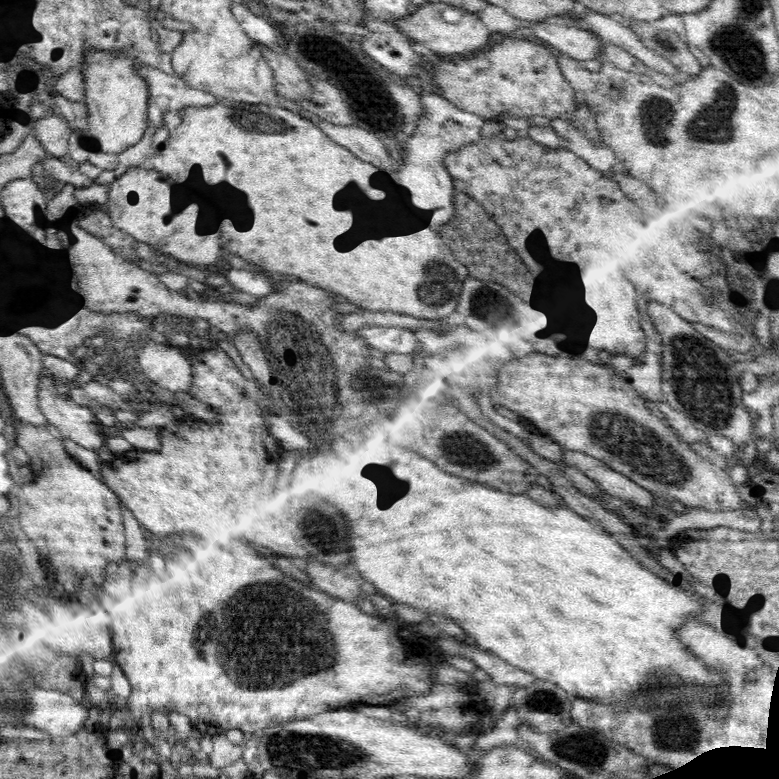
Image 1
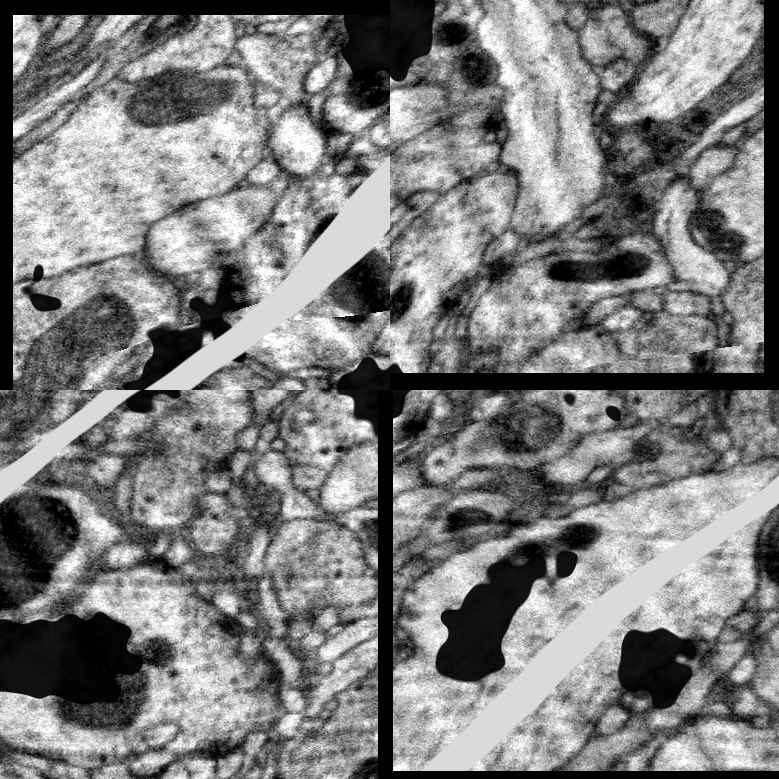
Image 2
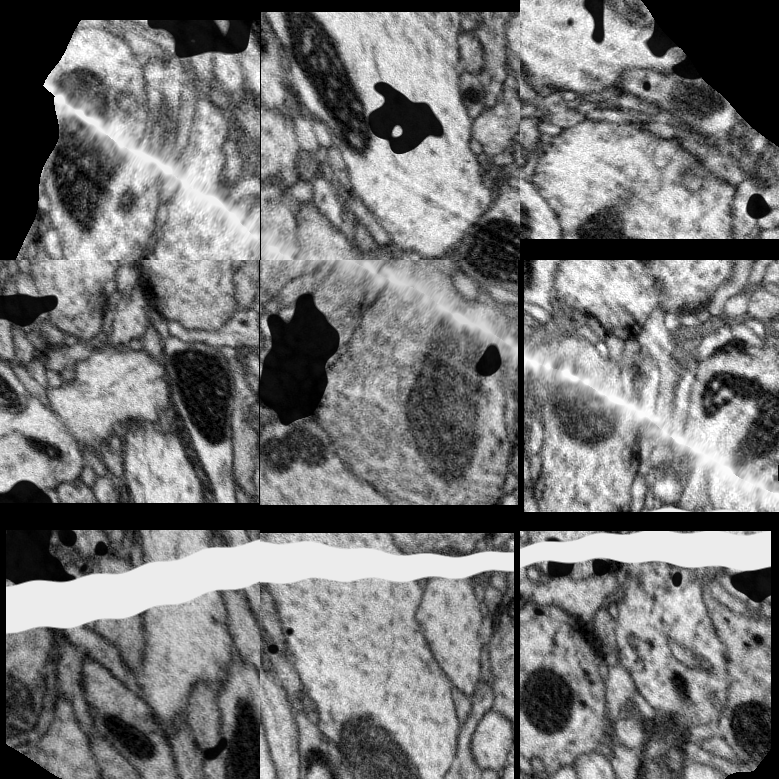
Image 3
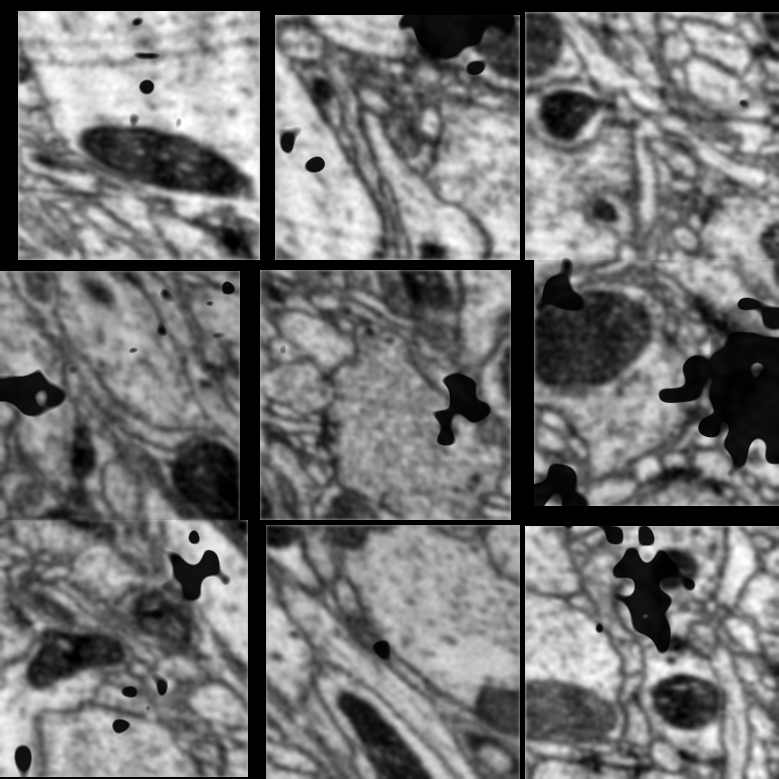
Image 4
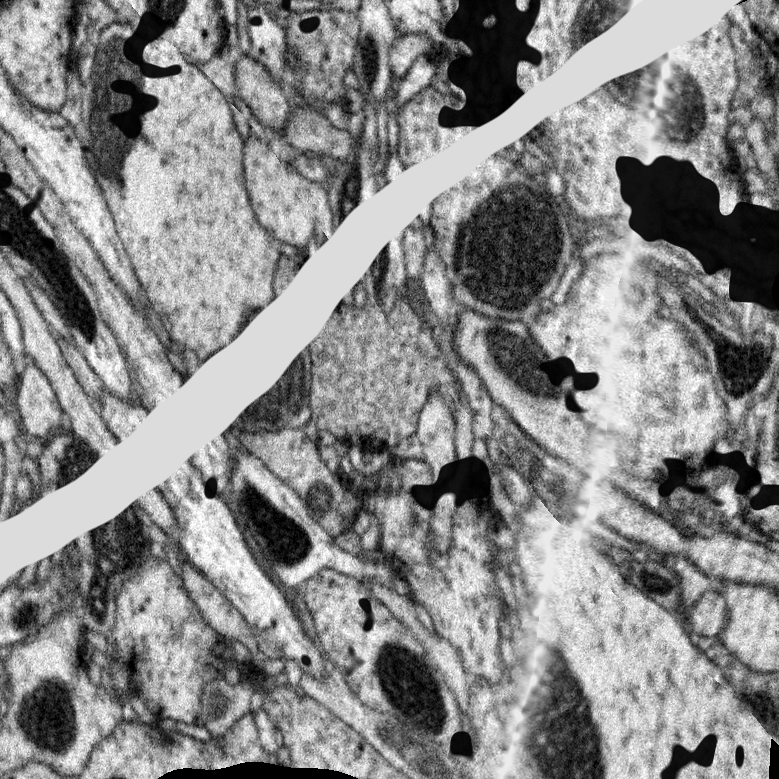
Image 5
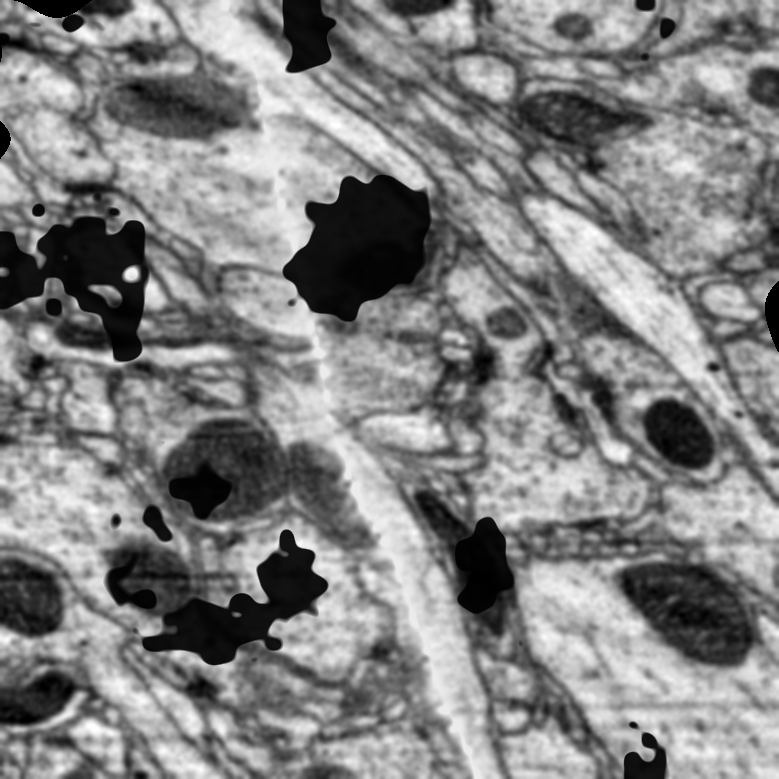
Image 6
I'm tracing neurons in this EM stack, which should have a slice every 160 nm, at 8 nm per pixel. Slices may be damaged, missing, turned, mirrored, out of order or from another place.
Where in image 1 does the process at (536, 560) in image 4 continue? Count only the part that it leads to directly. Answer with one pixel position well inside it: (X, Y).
(151, 207)

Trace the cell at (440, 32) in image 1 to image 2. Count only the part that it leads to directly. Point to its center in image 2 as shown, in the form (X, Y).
(656, 19)

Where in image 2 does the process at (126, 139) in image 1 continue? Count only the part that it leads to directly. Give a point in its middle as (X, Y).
(299, 147)

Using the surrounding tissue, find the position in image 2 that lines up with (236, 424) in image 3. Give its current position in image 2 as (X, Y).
(665, 220)

